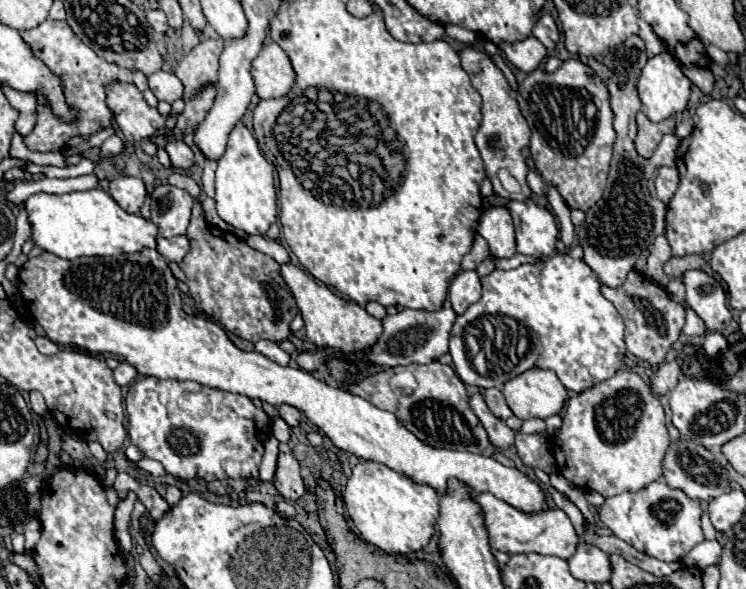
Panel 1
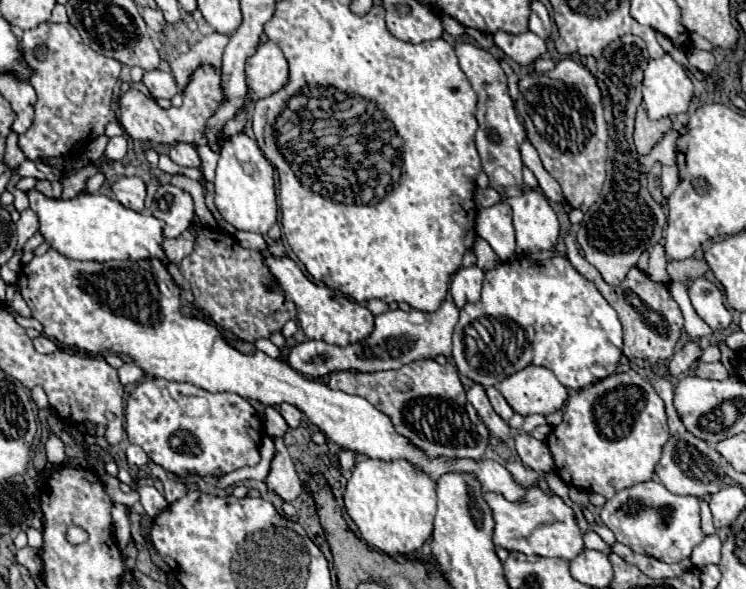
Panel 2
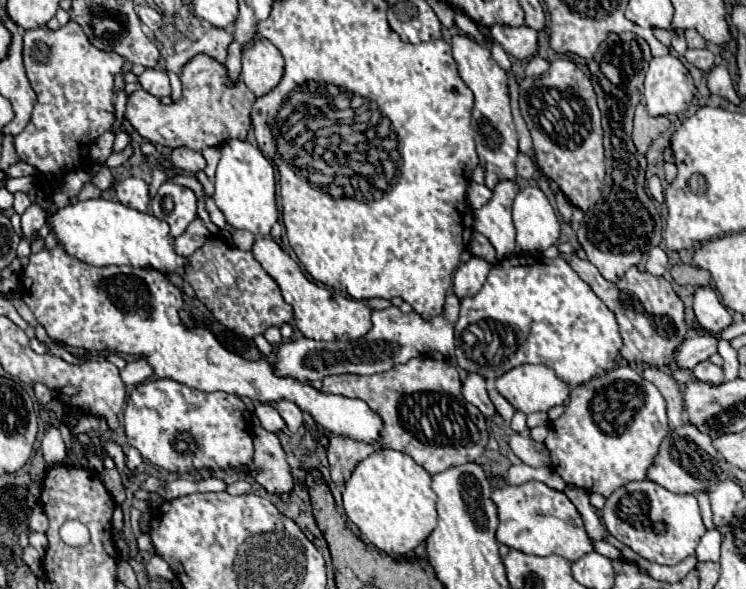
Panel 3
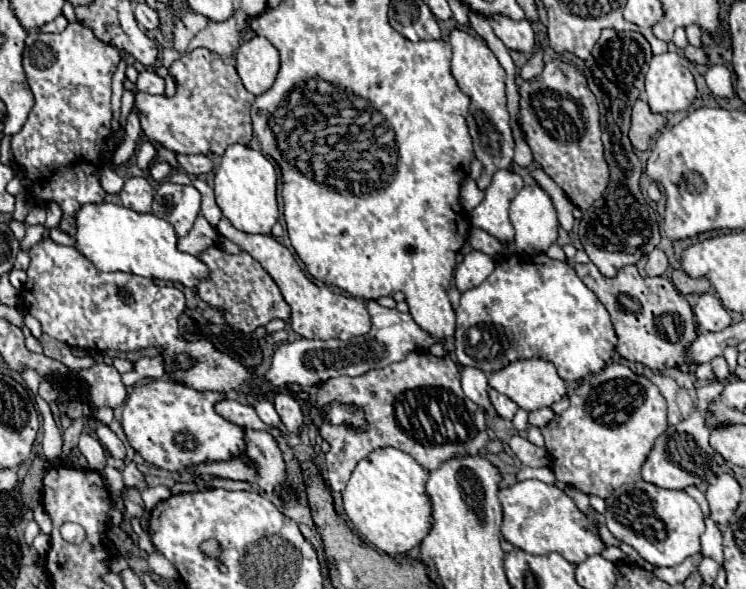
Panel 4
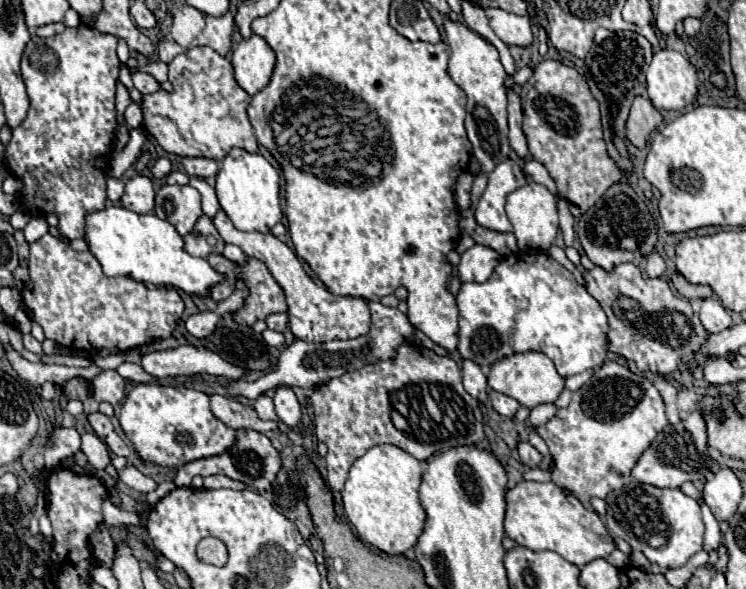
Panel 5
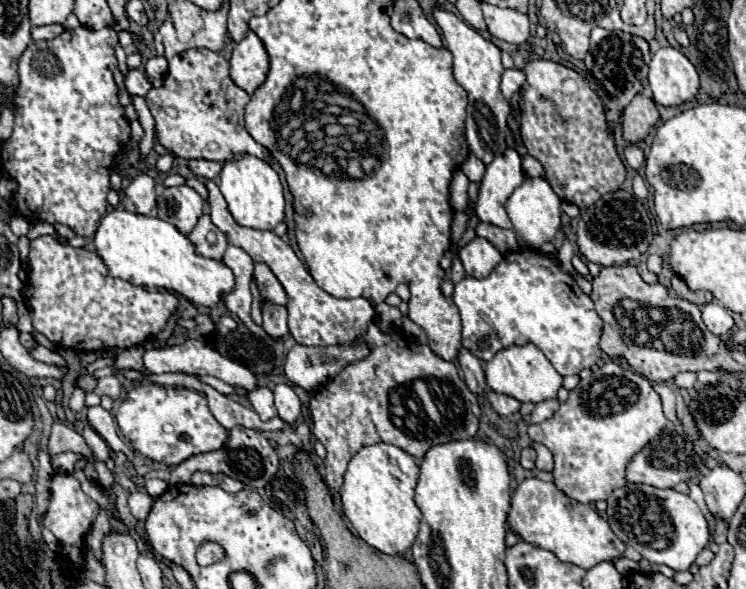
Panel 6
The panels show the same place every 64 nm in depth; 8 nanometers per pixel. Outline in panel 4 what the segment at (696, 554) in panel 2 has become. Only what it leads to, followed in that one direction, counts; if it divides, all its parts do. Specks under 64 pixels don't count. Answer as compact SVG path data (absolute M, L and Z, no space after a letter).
M706 518L706 532L700 538L700 554L706 558L712 558L716 562L722 562L722 534L718 530L718 526Z

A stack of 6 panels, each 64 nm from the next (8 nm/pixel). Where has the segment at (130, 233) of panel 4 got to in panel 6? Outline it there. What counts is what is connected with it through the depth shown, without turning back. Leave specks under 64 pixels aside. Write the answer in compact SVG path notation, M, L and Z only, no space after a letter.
M110 208L98 222L94 246L108 268L108 276L122 278L138 286L154 286L182 294L196 306L216 306L234 288L234 274L224 262L196 256L188 236L156 216Z

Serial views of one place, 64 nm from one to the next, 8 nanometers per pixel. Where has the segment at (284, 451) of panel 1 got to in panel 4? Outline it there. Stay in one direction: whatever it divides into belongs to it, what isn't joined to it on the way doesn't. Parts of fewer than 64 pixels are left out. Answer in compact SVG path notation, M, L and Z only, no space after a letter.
M246 430L246 442L248 448L244 452L244 456L236 456L228 462L216 462L216 464L200 464L194 468L194 474L214 474L214 476L222 476L222 478L230 478L230 480L244 480L250 484L258 484L264 492L272 492L276 486L282 486L286 480L286 464L282 460L282 452L276 444L276 440L272 438L272 434L268 434L266 430Z

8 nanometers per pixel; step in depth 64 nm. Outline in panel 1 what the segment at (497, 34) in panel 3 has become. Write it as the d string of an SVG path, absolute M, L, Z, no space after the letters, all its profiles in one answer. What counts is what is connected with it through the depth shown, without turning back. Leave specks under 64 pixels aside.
M528 36L526 40L520 40L516 44L500 44L500 48L504 50L510 64L524 74L530 74L540 68L548 54L544 44L540 44L534 36Z

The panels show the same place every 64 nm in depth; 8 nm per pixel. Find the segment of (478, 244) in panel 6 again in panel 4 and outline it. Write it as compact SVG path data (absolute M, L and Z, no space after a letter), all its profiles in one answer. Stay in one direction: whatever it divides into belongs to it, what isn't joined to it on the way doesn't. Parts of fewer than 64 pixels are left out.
M482 252L466 254L462 264L456 266L456 274L454 274L456 288L460 292L466 292L470 288L480 286L488 278L488 274L492 272L494 266L496 266L496 262L488 254L482 254Z

